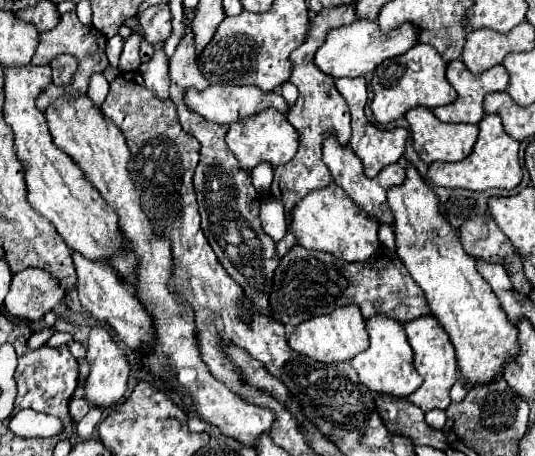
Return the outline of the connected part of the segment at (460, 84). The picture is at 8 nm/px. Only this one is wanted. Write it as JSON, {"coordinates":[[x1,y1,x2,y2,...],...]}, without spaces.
{"coordinates":[[454,60,448,64,448,82,458,92,456,102,448,106,434,108,434,116,442,122,464,122,478,124,484,116,484,96,494,90,506,90,508,72,504,66,494,66,482,74,472,74,462,60]]}

